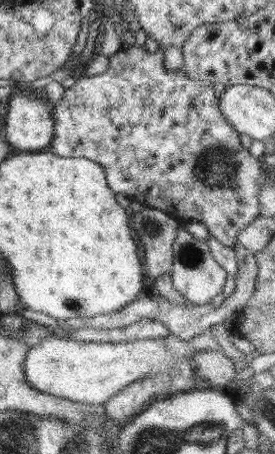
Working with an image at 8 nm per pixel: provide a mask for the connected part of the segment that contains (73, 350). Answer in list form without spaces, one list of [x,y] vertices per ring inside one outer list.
[[[47,336],[37,345],[28,348],[24,361],[24,374],[26,381],[31,387],[49,393],[55,397],[86,403],[87,405],[104,404],[113,397],[120,389],[132,384],[136,379],[161,372],[170,372],[183,360],[189,361],[187,357],[179,357],[166,349],[164,337],[156,339],[142,339],[127,341],[123,343],[107,342],[82,342],[74,341],[72,338],[58,336]]]

